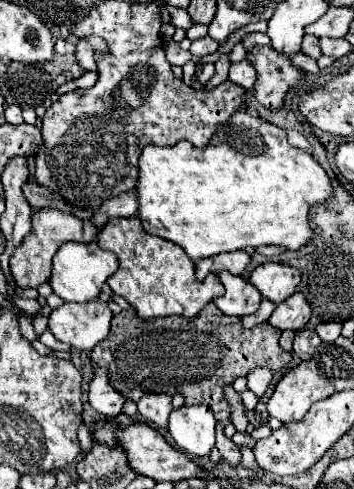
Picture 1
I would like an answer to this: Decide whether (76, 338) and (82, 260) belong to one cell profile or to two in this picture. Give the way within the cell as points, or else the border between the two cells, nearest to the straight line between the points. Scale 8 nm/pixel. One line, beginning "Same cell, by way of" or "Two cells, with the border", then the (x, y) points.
Two cells, with the border (65, 302), (90, 302), (91, 300), (94, 300), (95, 298), (99, 297)

